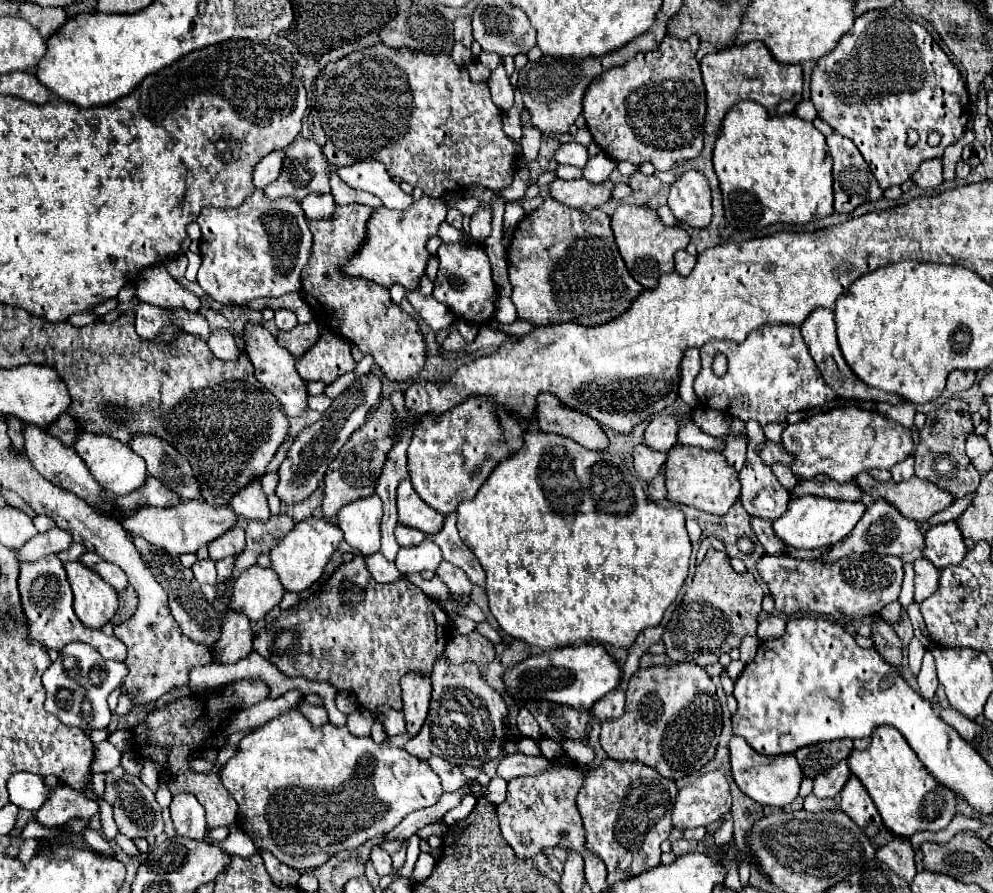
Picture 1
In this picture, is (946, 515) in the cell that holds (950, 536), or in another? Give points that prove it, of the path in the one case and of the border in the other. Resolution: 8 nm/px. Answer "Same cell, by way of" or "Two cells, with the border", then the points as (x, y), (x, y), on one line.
Two cells, with the border (925, 534), (932, 526), (937, 526), (938, 524), (945, 524), (946, 522), (956, 521)

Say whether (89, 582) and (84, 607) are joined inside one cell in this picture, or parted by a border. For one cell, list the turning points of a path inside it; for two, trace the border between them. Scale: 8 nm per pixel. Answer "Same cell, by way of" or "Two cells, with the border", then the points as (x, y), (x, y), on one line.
Same cell, by way of (80, 594)

